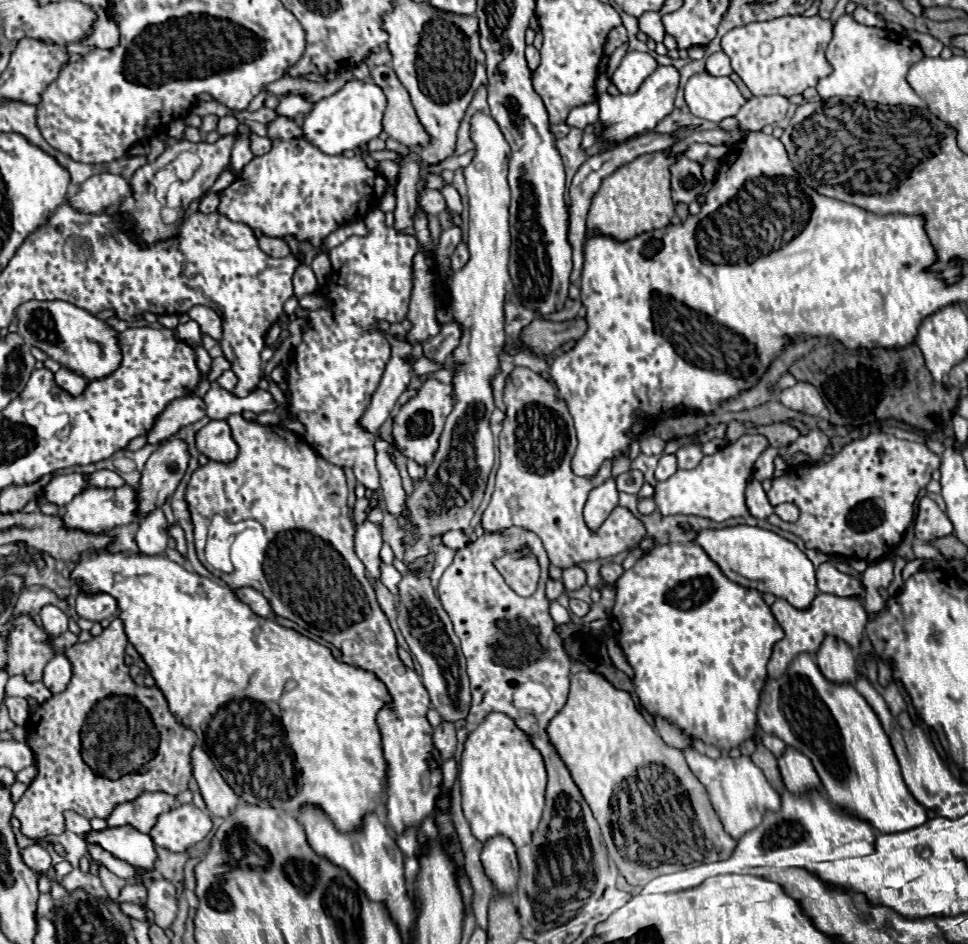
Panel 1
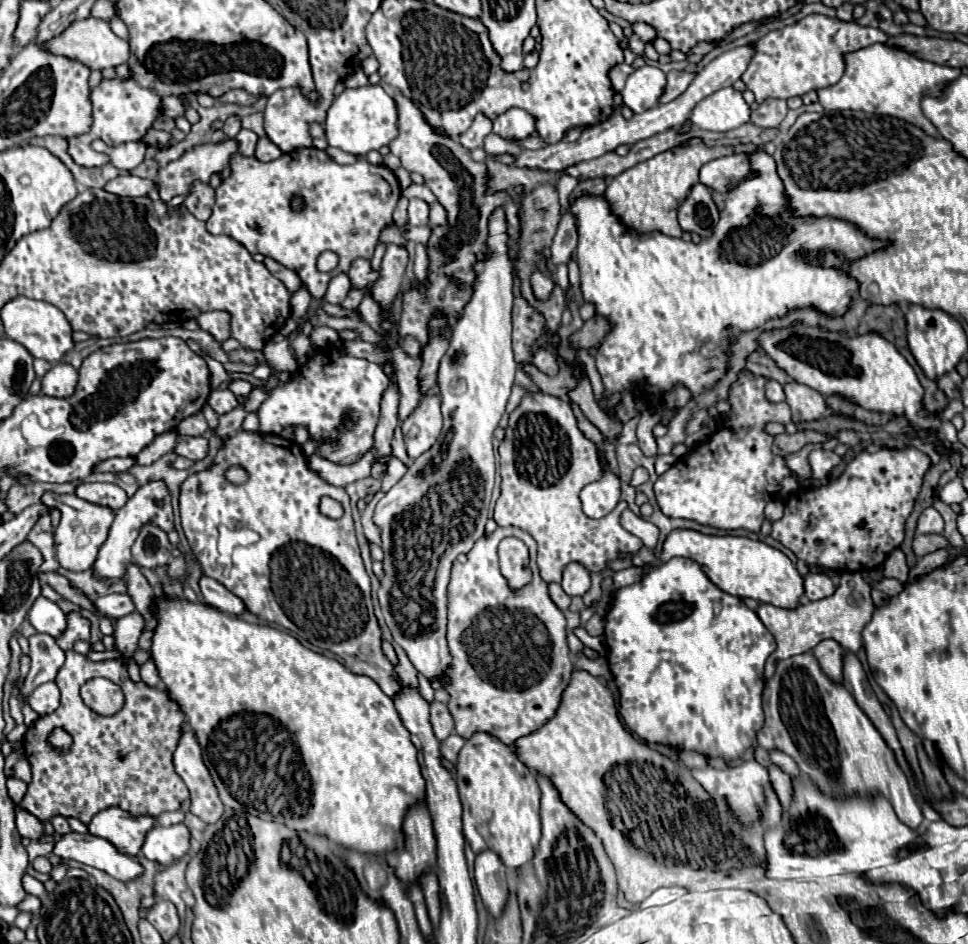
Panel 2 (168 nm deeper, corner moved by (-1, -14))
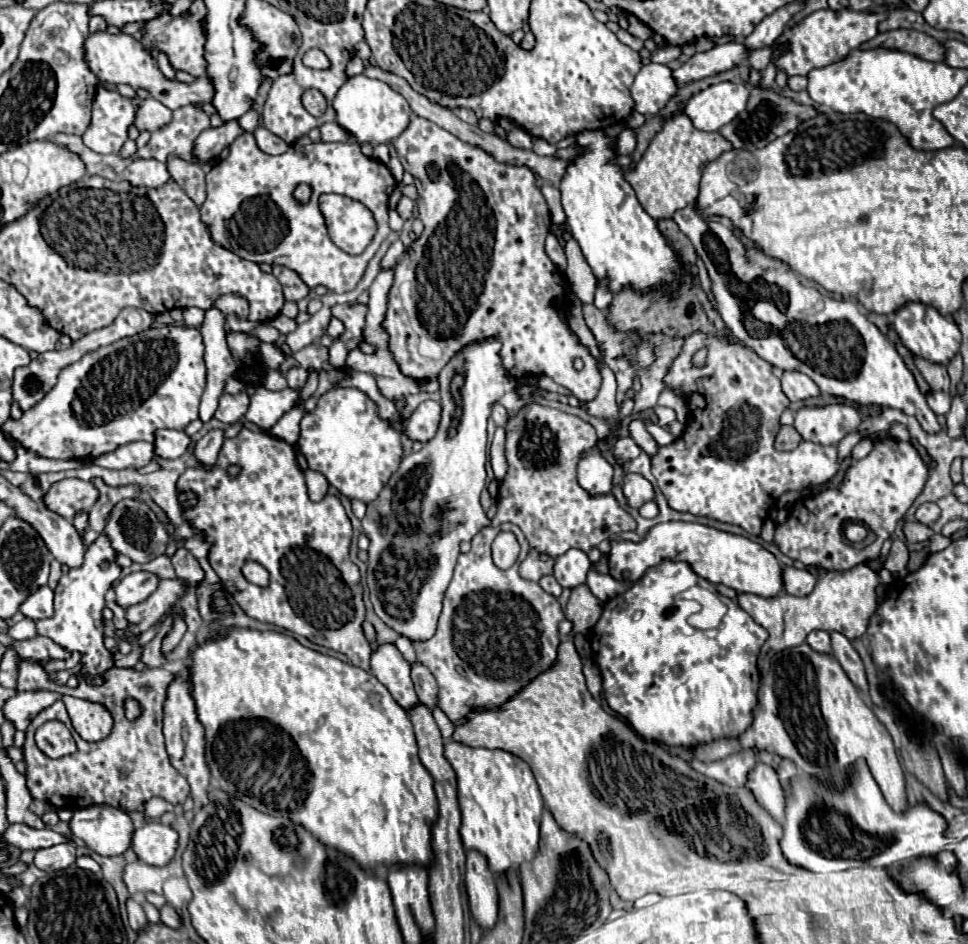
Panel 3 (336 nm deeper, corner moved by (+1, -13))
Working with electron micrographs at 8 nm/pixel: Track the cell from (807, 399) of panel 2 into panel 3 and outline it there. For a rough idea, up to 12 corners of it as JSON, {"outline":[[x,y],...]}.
{"outline":[[785,370],[781,376],[791,402],[819,396],[817,384],[807,374]]}

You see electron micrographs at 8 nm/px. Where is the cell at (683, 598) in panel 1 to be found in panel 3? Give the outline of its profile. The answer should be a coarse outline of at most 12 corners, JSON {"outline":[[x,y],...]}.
{"outline":[[667,560],[589,634],[609,708],[695,748],[753,720],[767,630]]}

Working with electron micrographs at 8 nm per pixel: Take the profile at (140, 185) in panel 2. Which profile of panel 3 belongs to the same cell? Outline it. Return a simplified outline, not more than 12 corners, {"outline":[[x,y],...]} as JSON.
{"outline":[[137,158],[123,176],[133,186],[163,186],[171,178],[155,158]]}

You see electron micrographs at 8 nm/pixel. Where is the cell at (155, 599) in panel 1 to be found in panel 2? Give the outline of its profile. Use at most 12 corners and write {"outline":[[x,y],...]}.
{"outline":[[179,595],[149,655],[225,807],[403,845],[373,679]]}

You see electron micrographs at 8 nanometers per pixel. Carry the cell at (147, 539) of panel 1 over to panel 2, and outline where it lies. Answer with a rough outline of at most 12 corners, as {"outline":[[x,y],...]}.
{"outline":[[145,525],[131,549],[139,567],[155,569],[171,559],[169,539]]}

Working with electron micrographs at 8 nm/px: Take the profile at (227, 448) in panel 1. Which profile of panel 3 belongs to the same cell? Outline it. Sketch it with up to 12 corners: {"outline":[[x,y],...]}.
{"outline":[[157,430],[153,452],[179,458],[191,438],[183,430]]}

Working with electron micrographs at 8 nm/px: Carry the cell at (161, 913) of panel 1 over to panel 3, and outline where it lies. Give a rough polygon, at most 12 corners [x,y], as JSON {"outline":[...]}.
{"outline":[[169,904],[161,908],[161,922],[179,928],[179,914]]}

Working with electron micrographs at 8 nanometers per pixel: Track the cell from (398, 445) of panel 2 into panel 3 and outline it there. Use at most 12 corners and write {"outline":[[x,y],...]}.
{"outline":[[357,388],[321,394],[299,452],[369,504],[397,472],[393,422]]}

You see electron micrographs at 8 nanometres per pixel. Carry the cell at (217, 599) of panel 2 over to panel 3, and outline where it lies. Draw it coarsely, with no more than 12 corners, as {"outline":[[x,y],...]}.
{"outline":[[183,546],[171,562],[177,576],[195,586],[203,570],[195,556]]}

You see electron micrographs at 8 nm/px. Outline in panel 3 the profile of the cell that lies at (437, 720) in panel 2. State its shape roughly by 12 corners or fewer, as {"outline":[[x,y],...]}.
{"outline":[[421,662],[411,666],[419,702],[437,706],[437,682]]}

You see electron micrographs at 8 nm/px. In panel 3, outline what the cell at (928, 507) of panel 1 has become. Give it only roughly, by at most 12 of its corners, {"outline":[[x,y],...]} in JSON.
{"outline":[[921,504],[915,520],[931,526],[939,518],[939,506]]}

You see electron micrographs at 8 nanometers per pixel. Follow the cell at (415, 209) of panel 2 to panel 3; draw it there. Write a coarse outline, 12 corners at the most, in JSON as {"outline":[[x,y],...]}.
{"outline":[[401,196],[397,214],[407,220],[413,218],[413,200]]}

